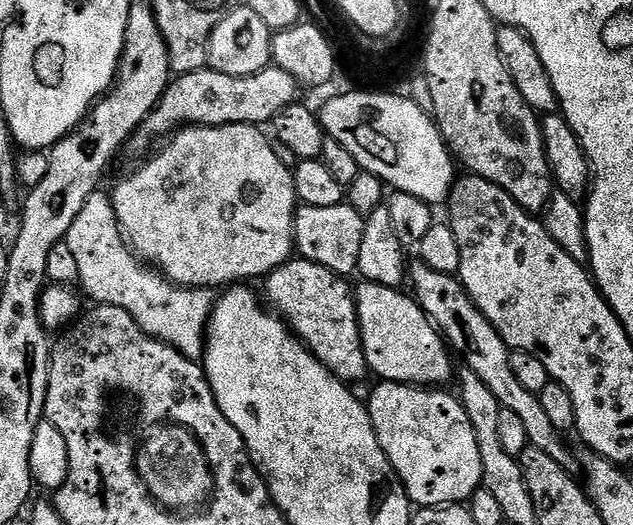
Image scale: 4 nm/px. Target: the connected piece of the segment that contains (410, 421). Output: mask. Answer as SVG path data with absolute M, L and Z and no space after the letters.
M411 383L375 384L372 396L366 399L370 413L370 421L374 425L374 433L378 437L378 445L386 453L396 476L402 481L409 499L417 508L447 507L464 505L482 486L482 453L478 453L478 441L474 437L474 425L470 425L470 417L466 417L466 409L460 404L455 394L447 395L447 390L431 387L418 387Z

